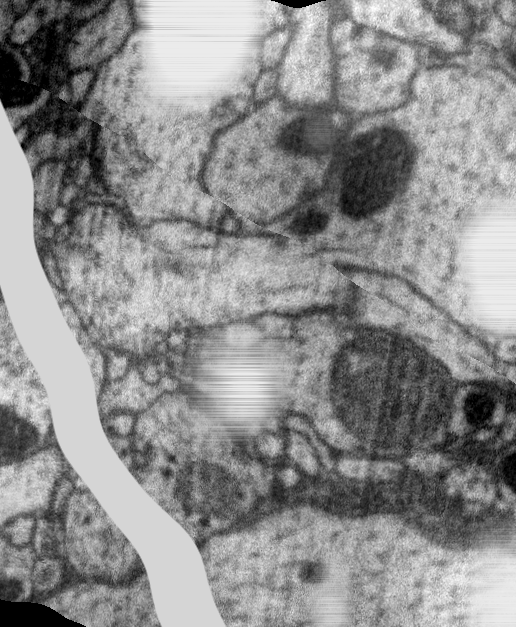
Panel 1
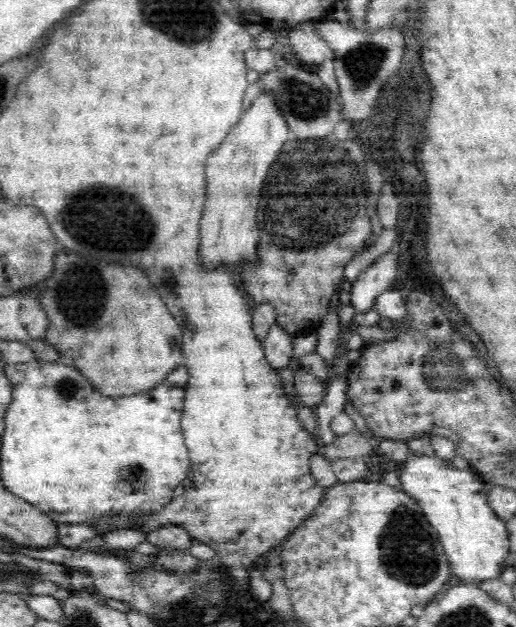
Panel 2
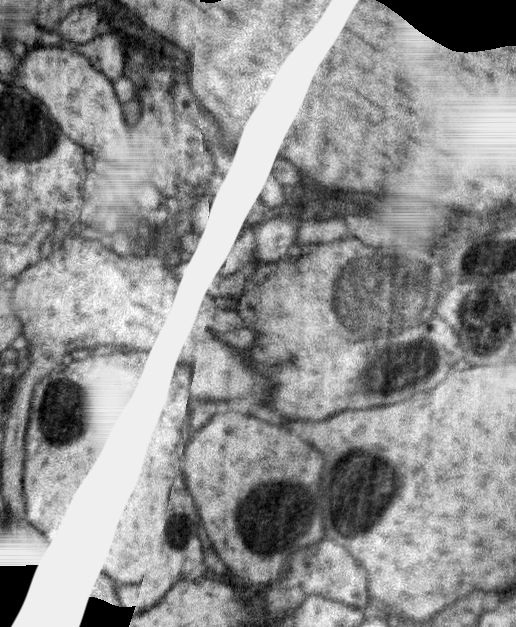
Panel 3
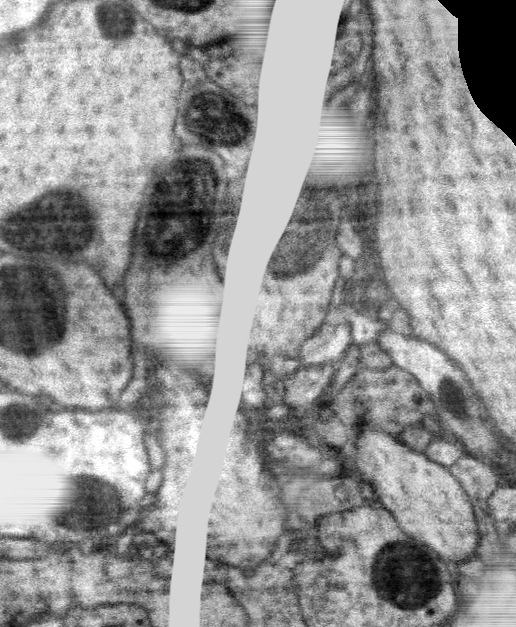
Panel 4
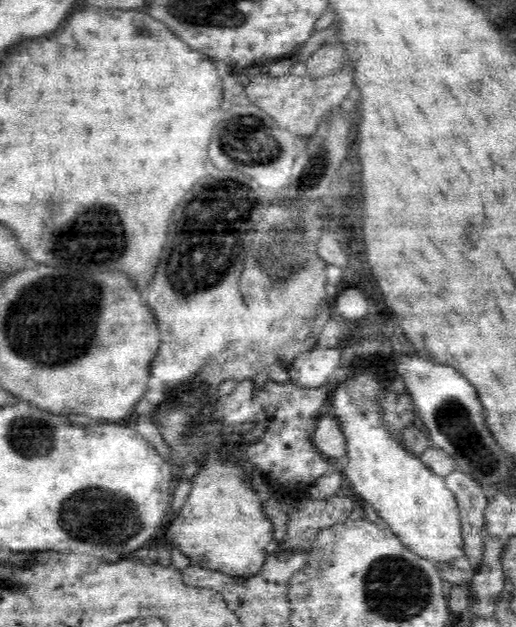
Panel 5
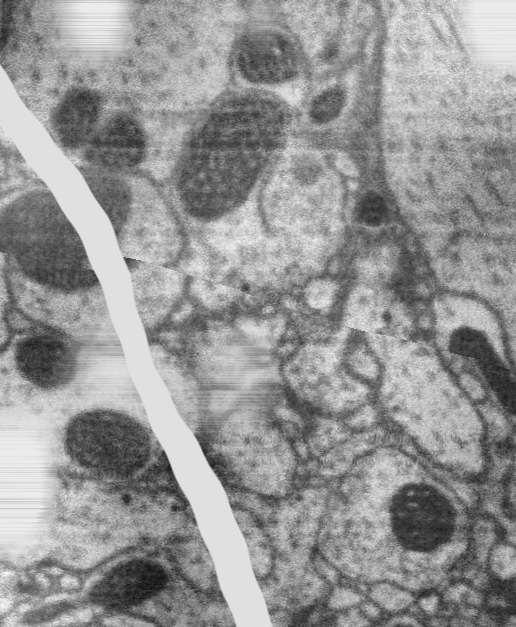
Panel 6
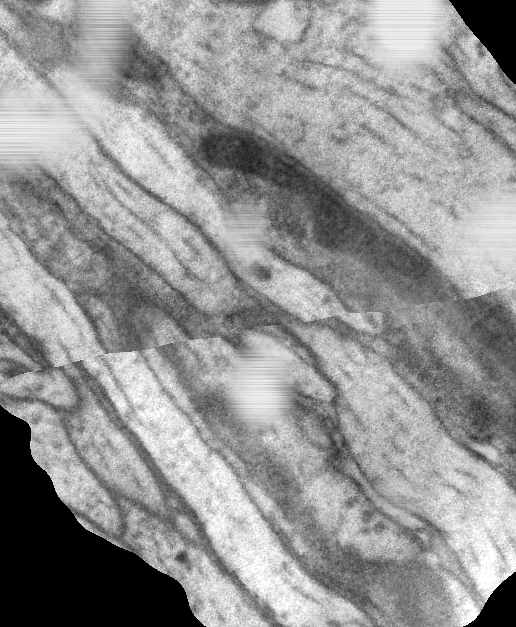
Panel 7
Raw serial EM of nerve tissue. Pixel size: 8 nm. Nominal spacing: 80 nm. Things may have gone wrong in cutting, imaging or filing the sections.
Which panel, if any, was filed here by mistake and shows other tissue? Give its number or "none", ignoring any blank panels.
7

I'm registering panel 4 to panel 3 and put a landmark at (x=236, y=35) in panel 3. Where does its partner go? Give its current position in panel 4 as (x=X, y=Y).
(x=514, y=330)

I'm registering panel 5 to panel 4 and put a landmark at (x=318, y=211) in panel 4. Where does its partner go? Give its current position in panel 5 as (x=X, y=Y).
(x=304, y=219)

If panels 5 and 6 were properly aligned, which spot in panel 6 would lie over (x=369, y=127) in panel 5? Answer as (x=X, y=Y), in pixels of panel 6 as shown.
(x=396, y=46)

